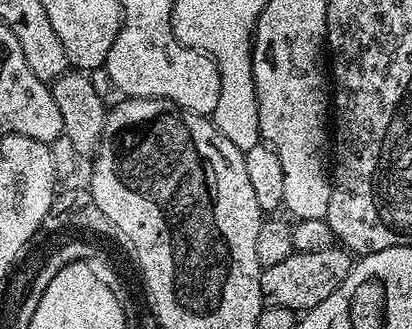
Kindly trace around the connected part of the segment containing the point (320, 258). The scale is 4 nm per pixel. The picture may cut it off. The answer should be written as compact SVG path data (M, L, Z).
M343 247L305 253L293 251L289 257L282 259L282 263L274 263L274 267L261 272L260 290L267 304L293 311L307 311L318 307L322 299L327 299L328 296L334 295L334 291L338 291L353 264L353 258Z

